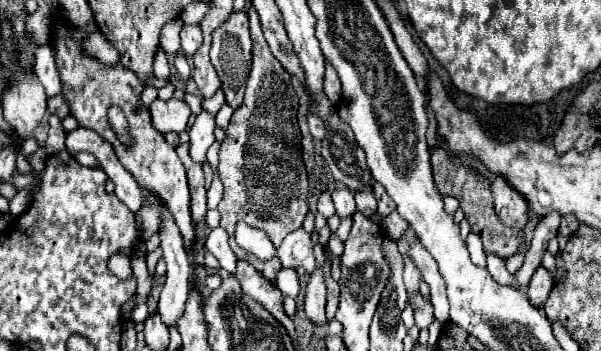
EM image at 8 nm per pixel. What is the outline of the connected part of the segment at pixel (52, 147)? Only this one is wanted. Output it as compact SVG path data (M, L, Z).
M54 114L50 115L49 126L48 139L43 148L44 151L48 151L45 152L47 157L51 157L66 148L64 143L67 136L67 132L62 127L58 116Z

